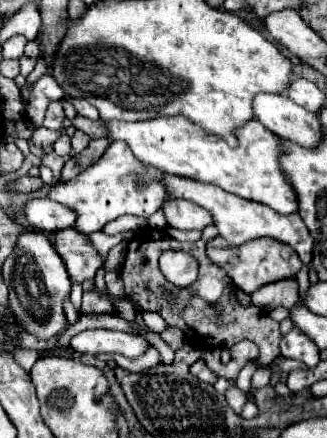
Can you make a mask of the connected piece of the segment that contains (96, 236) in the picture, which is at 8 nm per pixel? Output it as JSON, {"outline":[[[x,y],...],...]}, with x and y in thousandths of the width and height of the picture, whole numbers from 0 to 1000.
{"outline":[[[297,527],[297,532],[278,532],[272,546],[278,546],[284,564],[291,564],[291,568],[315,582],[315,591],[321,591],[321,587],[327,587],[327,573],[333,573],[346,559],[370,555],[370,550],[382,546],[382,537],[327,537],[327,532],[315,532],[315,527]]]}

